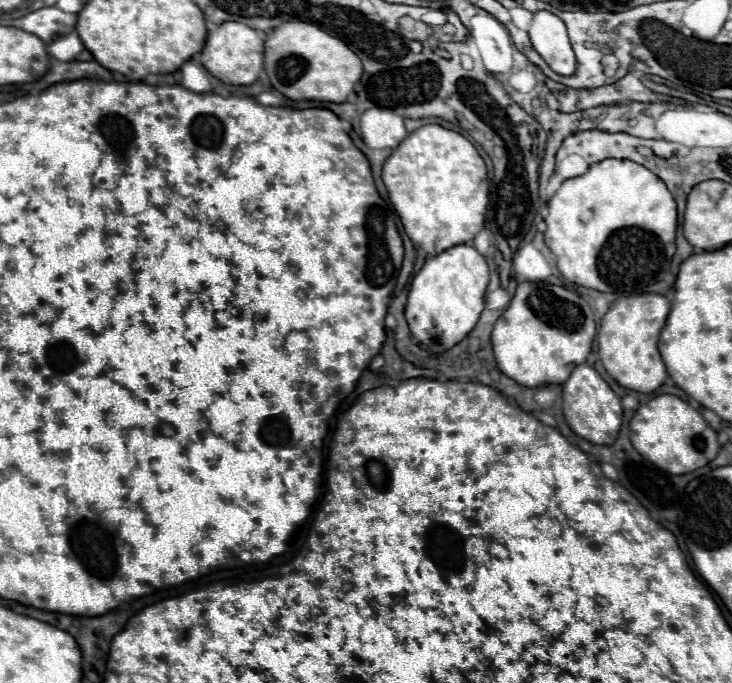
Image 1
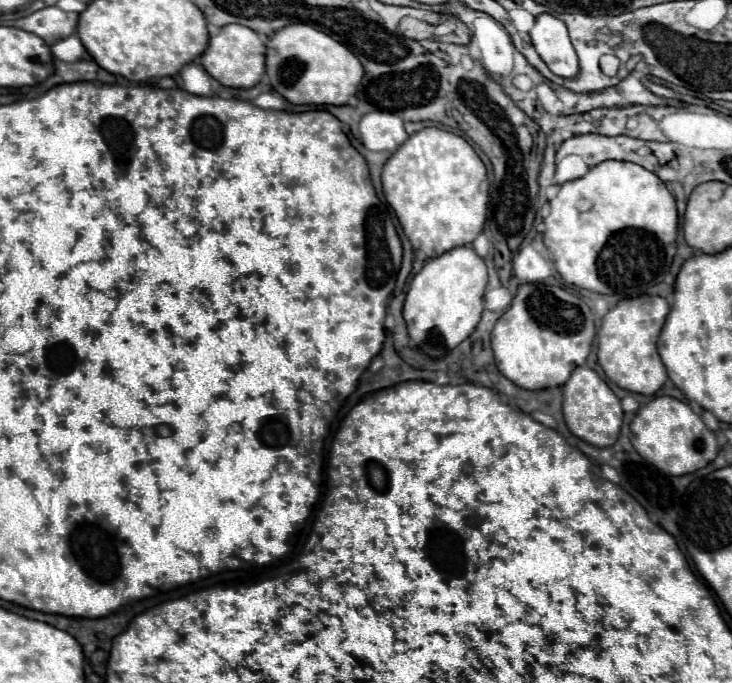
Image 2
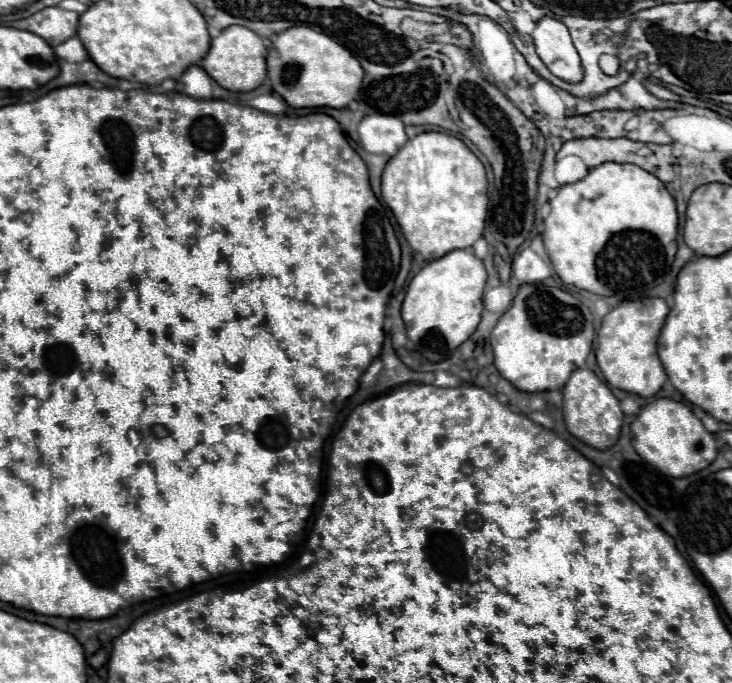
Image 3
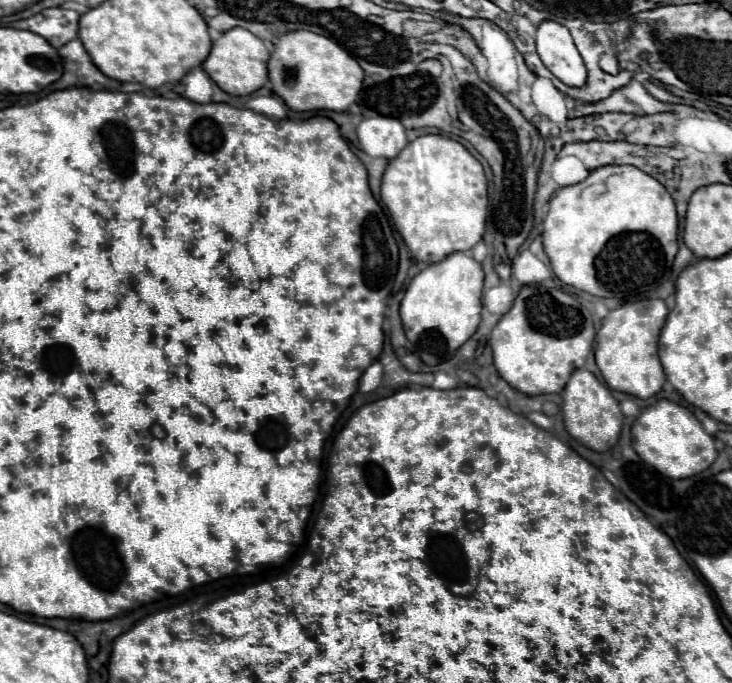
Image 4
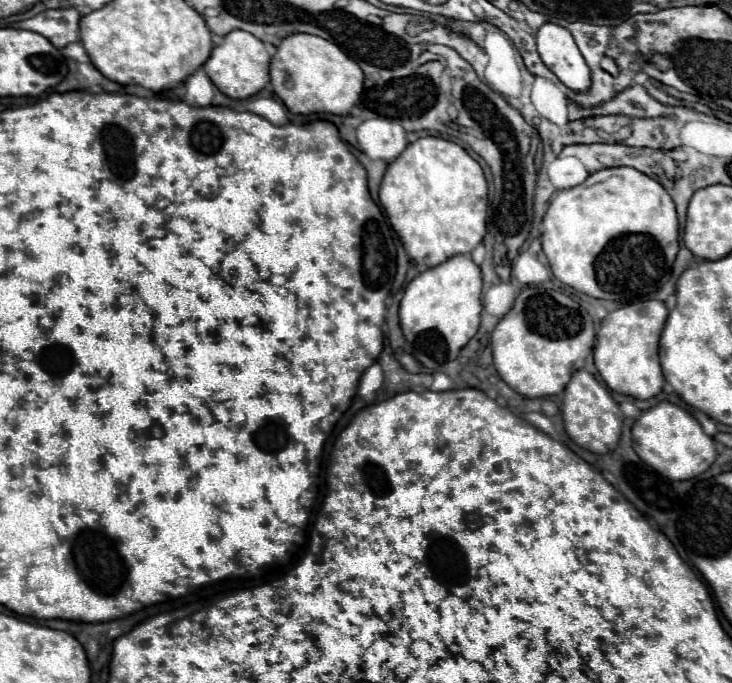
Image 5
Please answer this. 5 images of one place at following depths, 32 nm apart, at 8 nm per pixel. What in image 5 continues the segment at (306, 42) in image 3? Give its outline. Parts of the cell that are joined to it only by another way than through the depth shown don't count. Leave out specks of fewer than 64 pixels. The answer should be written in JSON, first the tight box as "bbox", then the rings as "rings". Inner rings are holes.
{"bbox":[270,32,364,114],"rings":[[[296,32],[280,40],[270,60],[270,82],[274,94],[294,114],[348,114],[361,101],[364,74],[360,66],[346,56],[334,42],[314,34]]]}

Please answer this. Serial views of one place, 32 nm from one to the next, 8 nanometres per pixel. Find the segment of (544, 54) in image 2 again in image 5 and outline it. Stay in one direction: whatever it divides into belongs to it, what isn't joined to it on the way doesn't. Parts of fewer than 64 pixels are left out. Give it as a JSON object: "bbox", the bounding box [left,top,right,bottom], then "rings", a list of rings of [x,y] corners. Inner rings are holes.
{"bbox":[536,22,590,92],"rings":[[[546,22],[536,32],[538,54],[542,62],[576,92],[586,92],[590,88],[590,68],[586,66],[572,34],[558,24]]]}

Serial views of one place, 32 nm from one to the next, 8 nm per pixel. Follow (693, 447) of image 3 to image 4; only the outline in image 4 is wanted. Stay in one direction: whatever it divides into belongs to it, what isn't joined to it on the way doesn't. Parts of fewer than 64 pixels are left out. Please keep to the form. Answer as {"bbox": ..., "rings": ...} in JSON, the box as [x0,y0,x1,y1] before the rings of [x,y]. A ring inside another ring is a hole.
{"bbox":[632,400,716,478],"rings":[[[658,400],[656,404],[642,410],[642,414],[632,424],[632,446],[636,454],[652,464],[662,476],[670,478],[690,478],[706,470],[716,460],[714,436],[708,436],[694,414],[670,400]]]}

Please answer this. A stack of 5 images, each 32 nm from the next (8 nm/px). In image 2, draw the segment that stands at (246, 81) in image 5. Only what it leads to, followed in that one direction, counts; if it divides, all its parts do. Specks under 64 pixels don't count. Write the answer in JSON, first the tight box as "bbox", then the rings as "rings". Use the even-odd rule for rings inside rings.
{"bbox":[198,24,266,88],"rings":[[[226,24],[218,30],[218,34],[210,36],[204,54],[198,58],[198,64],[202,64],[204,70],[224,86],[250,88],[258,84],[264,74],[264,54],[266,44],[258,32],[242,24]]]}

